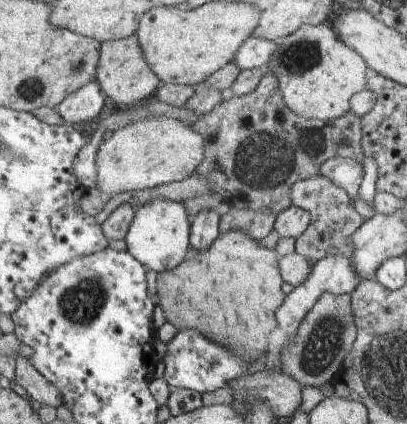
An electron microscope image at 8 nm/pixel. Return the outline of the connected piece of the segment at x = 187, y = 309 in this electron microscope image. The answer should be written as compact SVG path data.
M234 229L227 233L221 233L221 235L213 242L213 245L209 249L194 249L191 248L186 260L179 264L176 268L169 271L157 273L157 294L160 300L162 310L164 310L164 316L166 321L172 324L178 331L184 329L198 329L204 336L212 339L214 342L223 344L225 347L230 348L237 355L242 355L243 359L246 359L249 364L254 362L262 352L268 355L268 338L270 338L270 331L279 326L277 321L277 310L285 303L286 296L284 295L284 279L281 273L281 267L279 260L281 255L276 252L275 249L268 248L263 244L260 244L257 238L250 236L247 231L240 229Z

